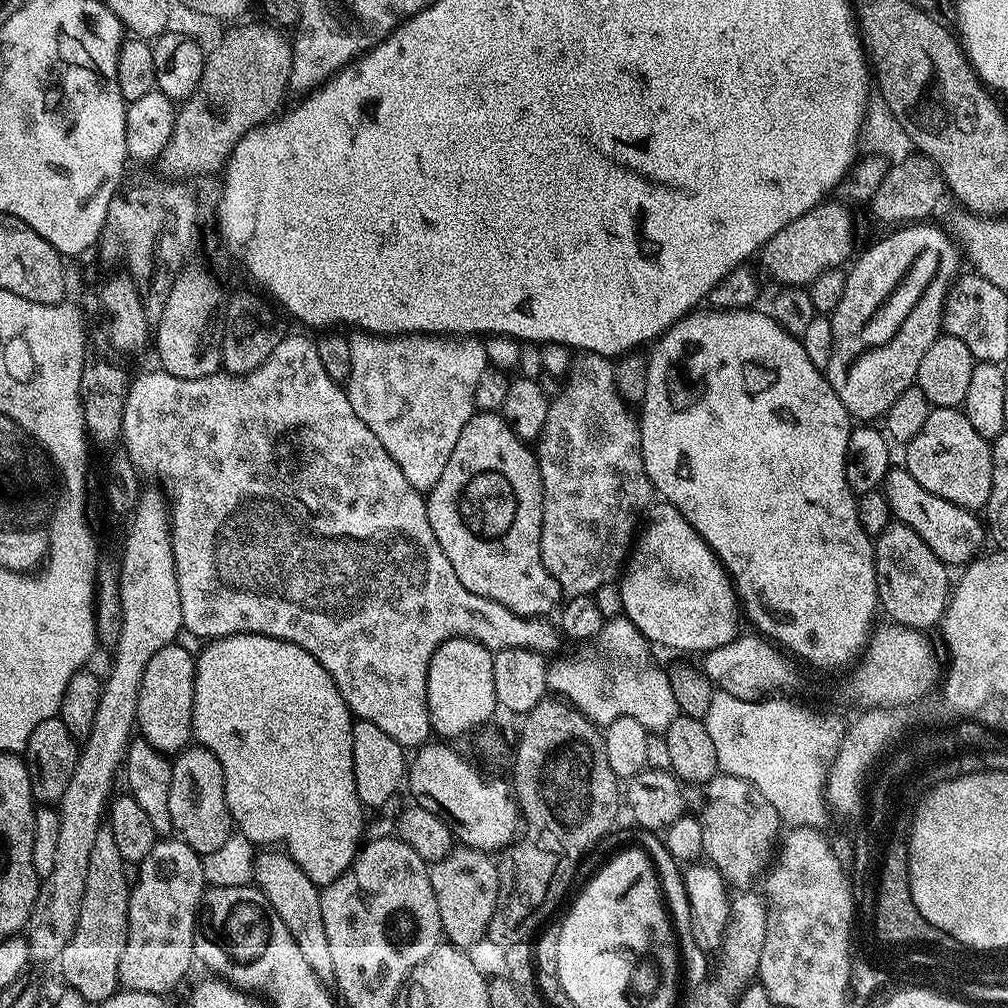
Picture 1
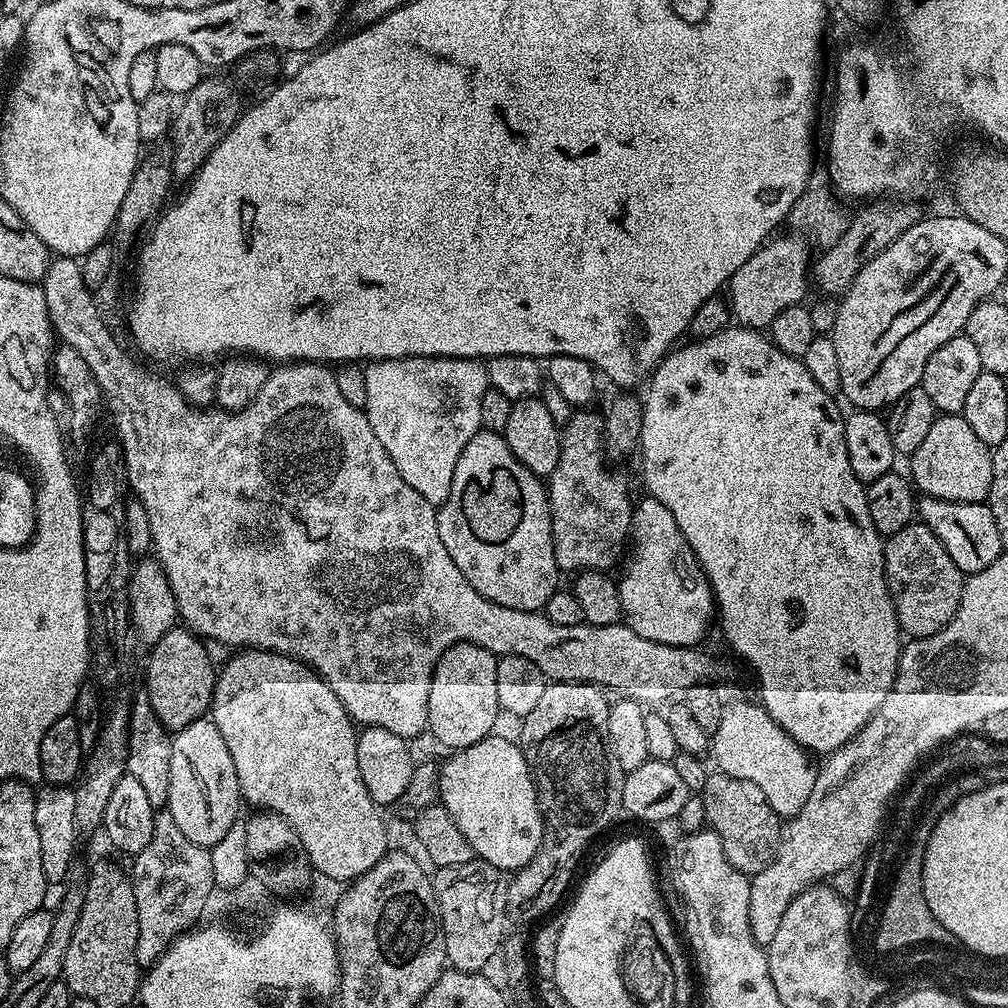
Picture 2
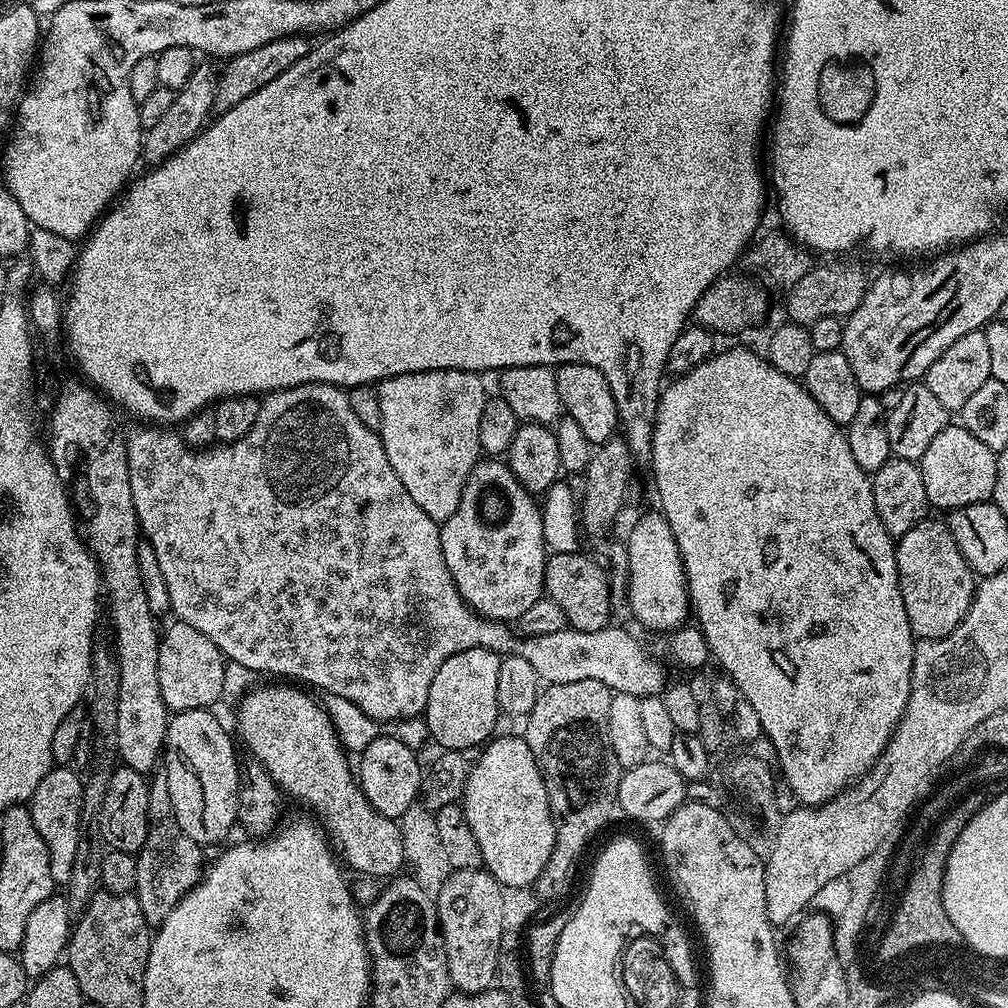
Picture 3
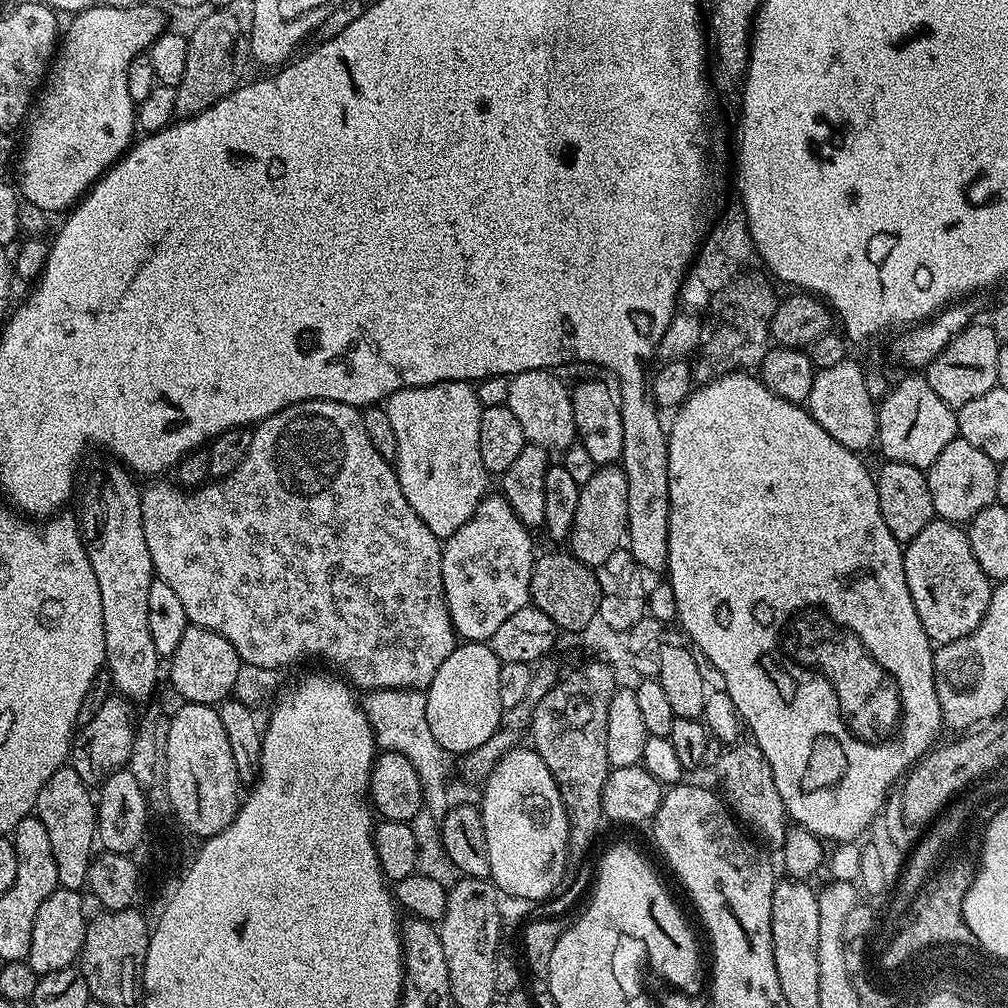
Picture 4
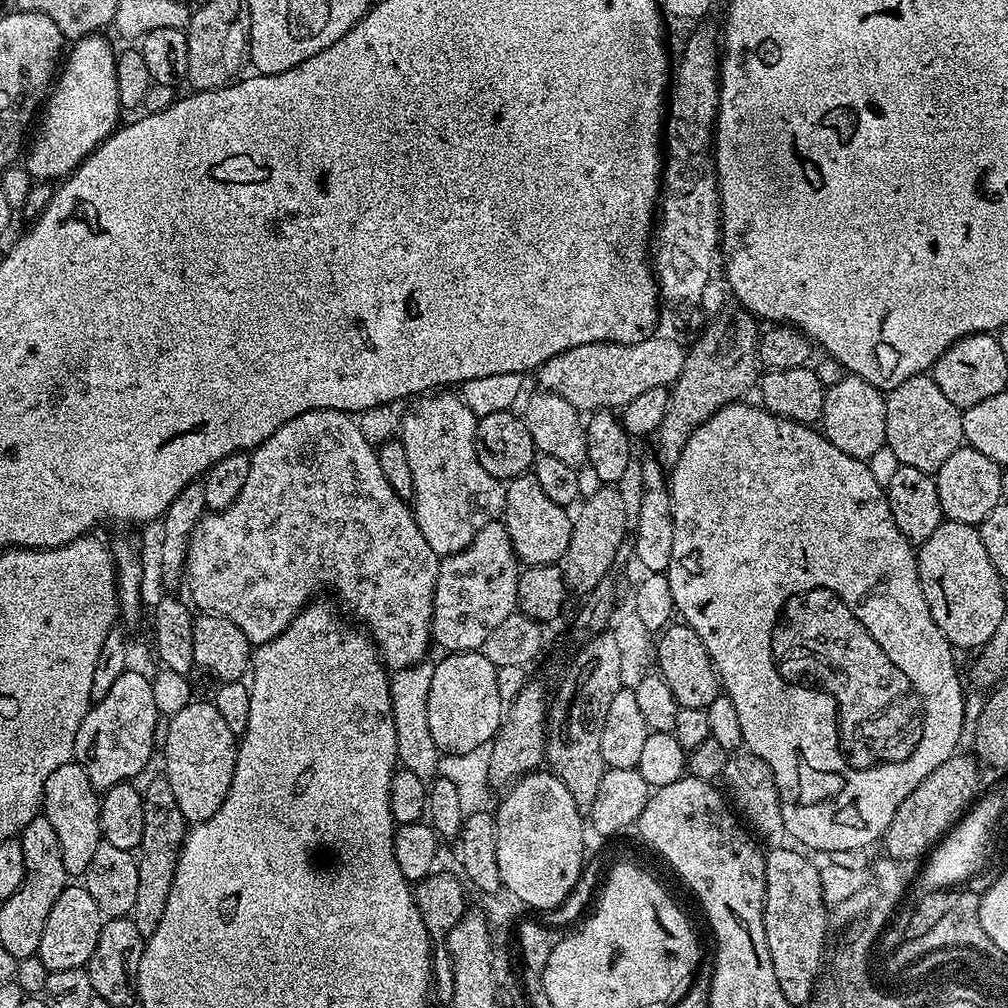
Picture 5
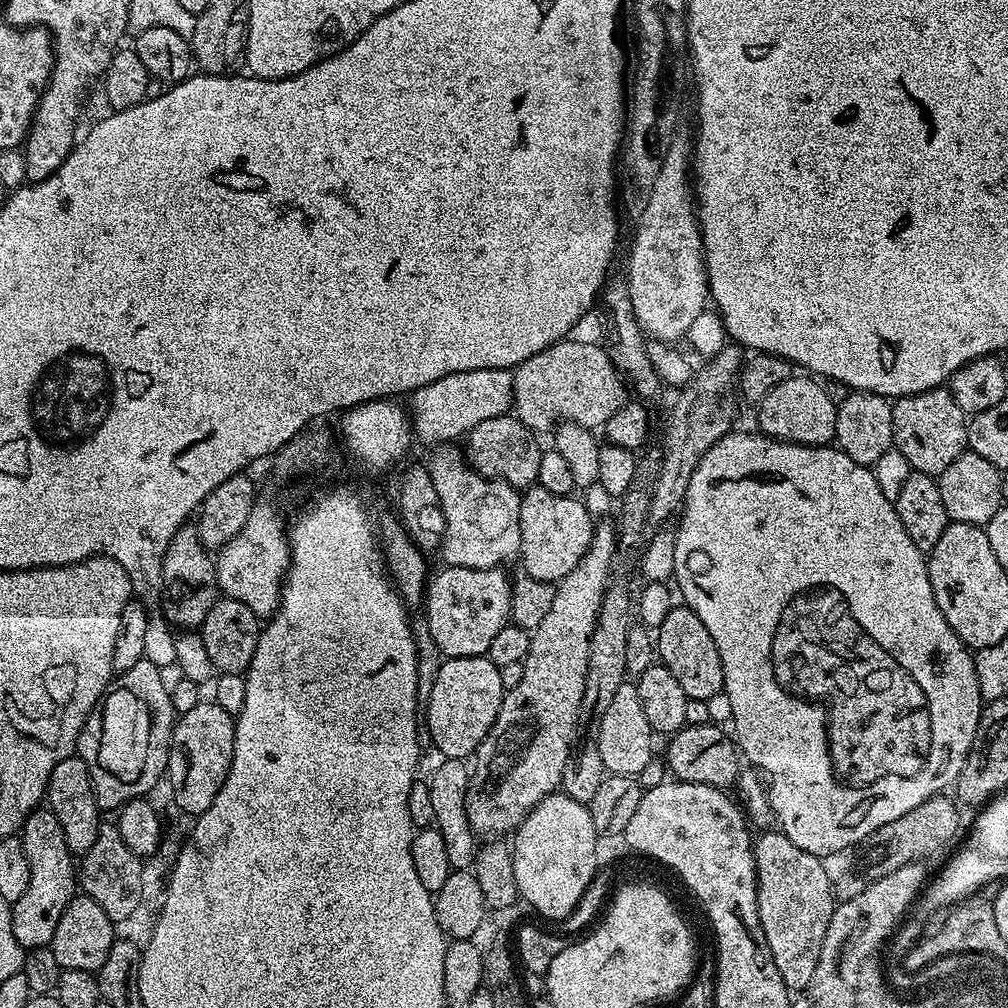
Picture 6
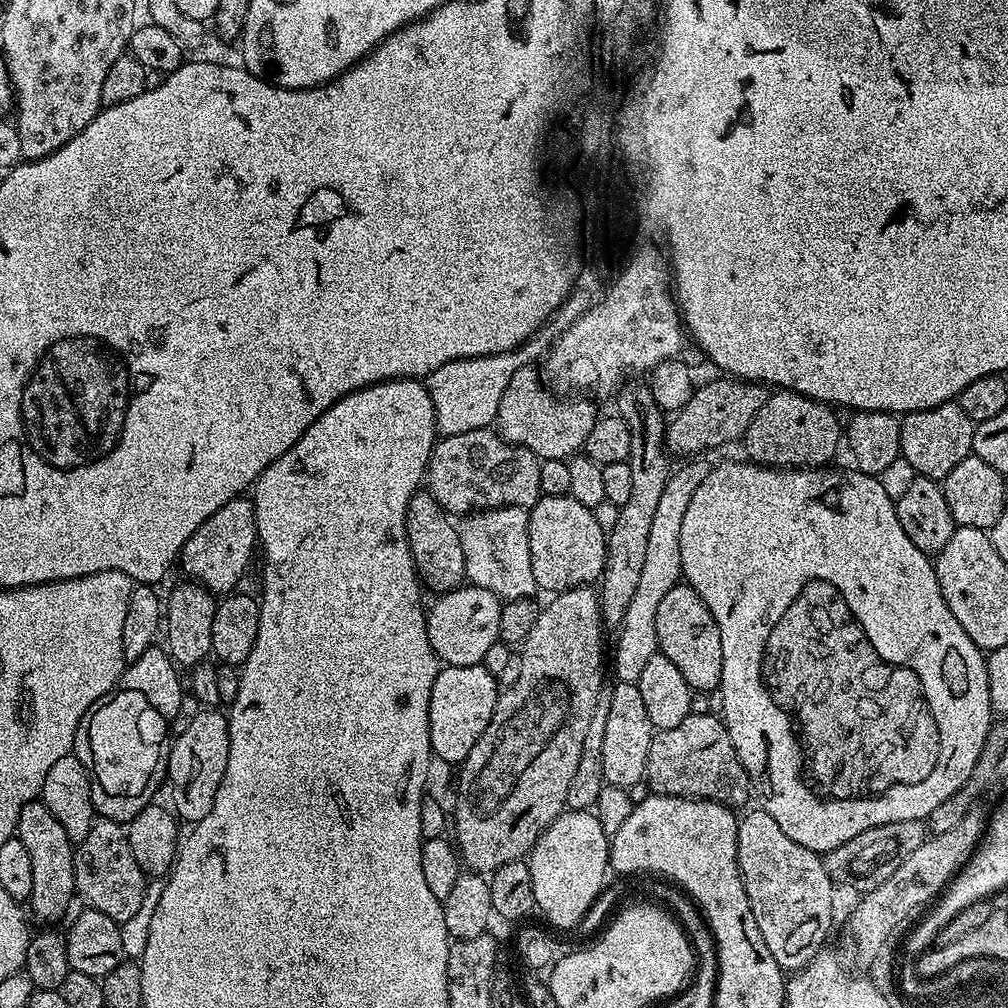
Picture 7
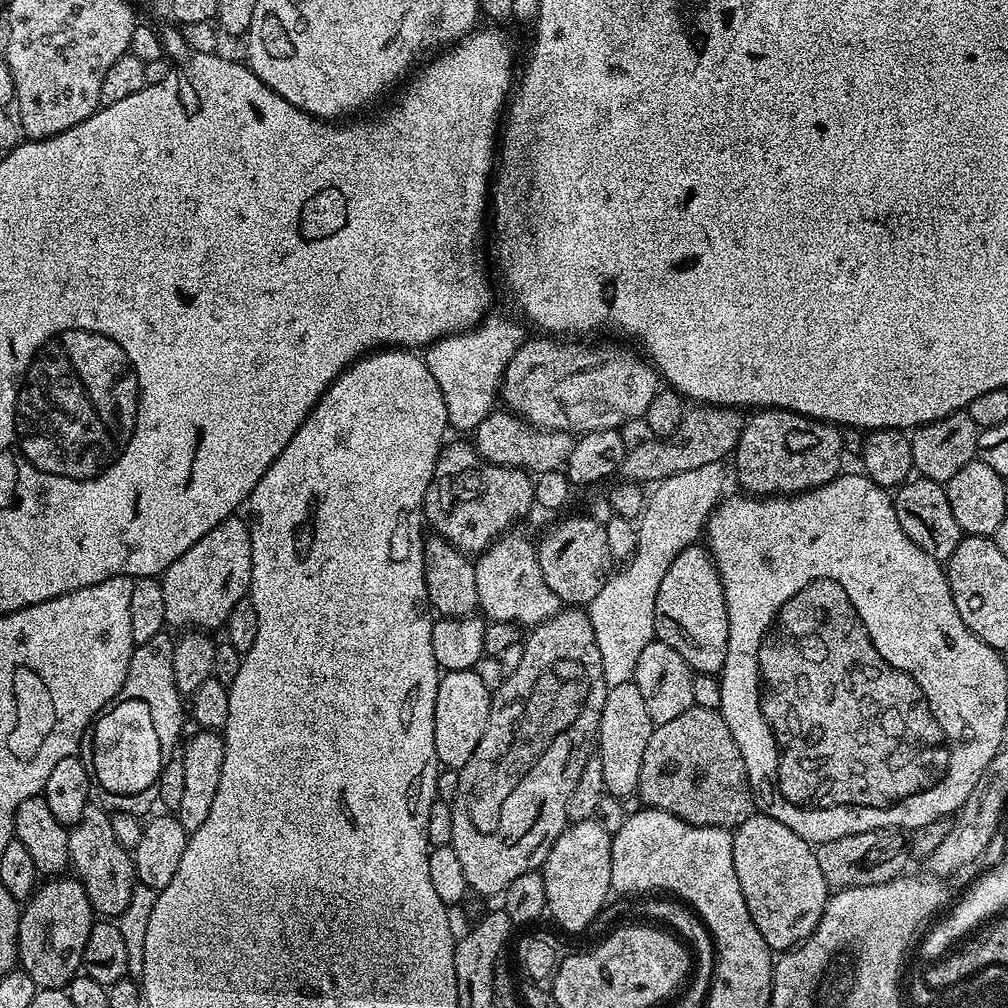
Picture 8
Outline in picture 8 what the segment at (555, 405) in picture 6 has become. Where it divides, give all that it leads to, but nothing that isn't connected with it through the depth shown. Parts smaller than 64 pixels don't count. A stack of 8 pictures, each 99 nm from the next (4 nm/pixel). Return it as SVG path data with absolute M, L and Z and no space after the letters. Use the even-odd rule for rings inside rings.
M507 410L491 411L484 421L479 422L474 437L475 450L483 460L490 464L523 468L529 474L563 469L574 443L573 433L536 428L527 420L521 420L515 412Z

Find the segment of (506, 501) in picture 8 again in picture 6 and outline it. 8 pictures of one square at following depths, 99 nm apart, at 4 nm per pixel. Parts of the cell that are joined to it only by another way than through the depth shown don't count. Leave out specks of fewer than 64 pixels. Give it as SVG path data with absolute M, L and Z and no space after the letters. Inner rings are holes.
M505 414L489 418L470 429L462 444L465 461L487 480L501 480L512 488L523 490L533 487L539 478L539 458L542 453L537 433L517 420L515 415Z

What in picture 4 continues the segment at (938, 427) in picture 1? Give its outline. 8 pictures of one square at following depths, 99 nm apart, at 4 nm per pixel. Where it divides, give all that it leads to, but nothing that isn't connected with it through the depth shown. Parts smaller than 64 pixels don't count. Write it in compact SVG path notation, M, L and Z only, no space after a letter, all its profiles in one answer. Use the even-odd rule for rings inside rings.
M959 438L952 440L926 470L936 516L952 524L963 525L973 520L982 509L996 503L997 467L997 461L986 458L986 454L970 446L970 442Z

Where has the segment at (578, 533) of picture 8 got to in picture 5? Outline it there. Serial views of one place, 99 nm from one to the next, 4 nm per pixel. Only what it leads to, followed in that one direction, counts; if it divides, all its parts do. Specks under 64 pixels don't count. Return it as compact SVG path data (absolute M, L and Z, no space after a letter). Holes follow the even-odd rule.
M533 474L516 476L504 484L502 523L510 534L510 542L521 565L556 564L563 561L570 546L572 521L569 509L546 498L538 478Z

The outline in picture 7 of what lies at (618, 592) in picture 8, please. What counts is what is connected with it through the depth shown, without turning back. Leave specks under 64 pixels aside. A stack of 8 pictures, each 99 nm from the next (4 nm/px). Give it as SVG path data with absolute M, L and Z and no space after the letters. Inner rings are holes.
M696 458L684 463L680 470L676 469L669 475L666 489L662 492L661 501L658 502L657 511L650 526L649 545L646 546L646 559L643 566L641 581L635 590L634 598L624 615L623 622L617 631L616 648L614 650L614 670L621 683L635 683L641 676L643 667L650 658L657 655L659 644L657 630L655 629L654 614L662 598L669 593L674 585L681 581L681 530L682 519L690 500L698 486L711 471L711 465L704 458Z

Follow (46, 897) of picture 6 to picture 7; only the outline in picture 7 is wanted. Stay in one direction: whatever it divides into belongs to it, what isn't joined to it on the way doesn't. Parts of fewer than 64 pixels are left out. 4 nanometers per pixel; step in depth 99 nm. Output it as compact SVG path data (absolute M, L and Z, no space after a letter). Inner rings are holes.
M40 798L22 806L22 814L18 814L16 823L16 835L20 837L22 846L26 846L30 854L30 867L34 869L34 890L30 897L32 912L44 923L41 925L51 925L48 924L51 920L69 915L68 907L74 903L76 896L74 841L66 838L66 830L62 830L58 818L50 814Z

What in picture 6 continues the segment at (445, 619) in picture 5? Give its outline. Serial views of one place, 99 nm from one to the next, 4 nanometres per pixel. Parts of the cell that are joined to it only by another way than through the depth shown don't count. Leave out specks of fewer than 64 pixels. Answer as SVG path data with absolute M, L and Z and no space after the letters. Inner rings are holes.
M441 567L441 572L431 577L426 585L426 595L422 601L422 613L430 624L430 635L441 657L466 658L483 656L490 650L498 630L510 622L510 598L512 597L512 580L503 567L499 568L450 568Z

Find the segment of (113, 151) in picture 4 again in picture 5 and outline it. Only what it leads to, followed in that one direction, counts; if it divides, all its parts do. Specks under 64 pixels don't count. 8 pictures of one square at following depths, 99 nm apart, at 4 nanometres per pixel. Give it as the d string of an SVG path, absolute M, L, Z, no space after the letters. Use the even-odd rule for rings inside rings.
M104 34L81 36L67 49L66 59L39 113L36 137L34 132L26 148L26 167L33 181L60 182L71 176L76 167L121 123L117 53L112 52L112 44L106 37Z

